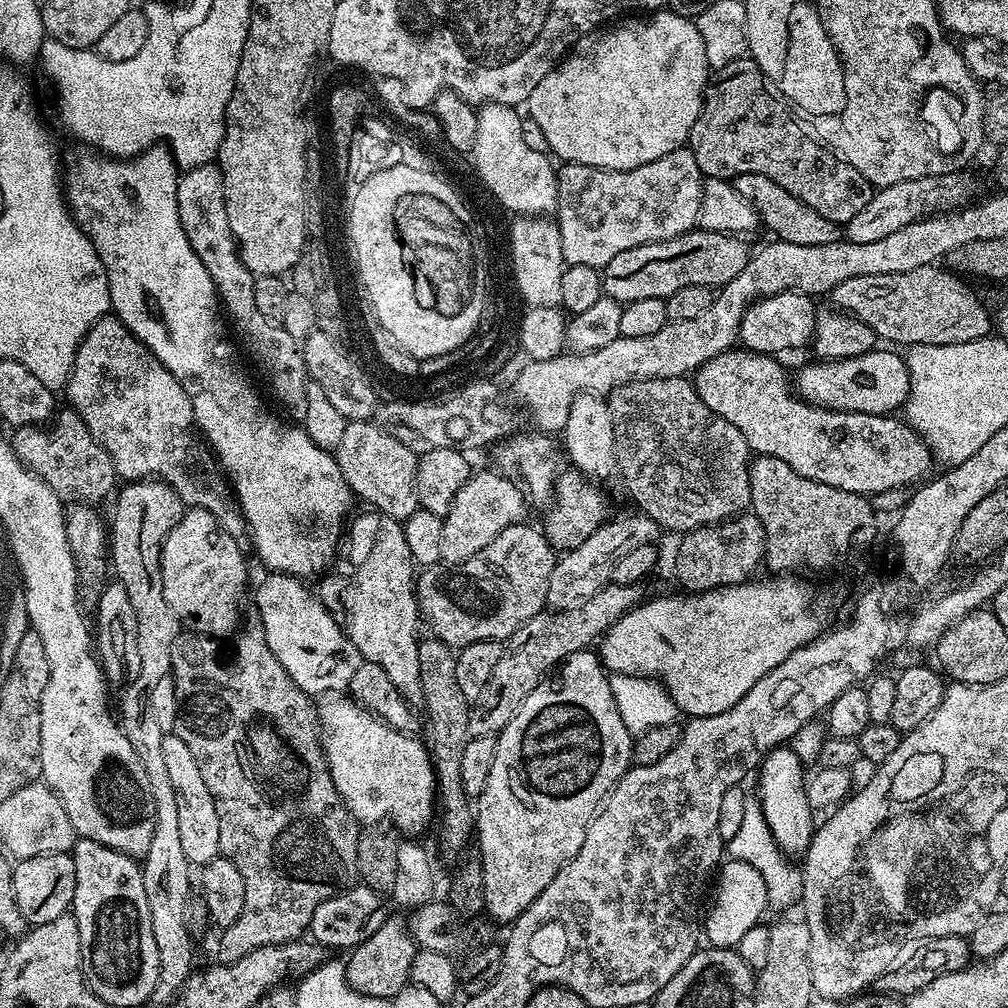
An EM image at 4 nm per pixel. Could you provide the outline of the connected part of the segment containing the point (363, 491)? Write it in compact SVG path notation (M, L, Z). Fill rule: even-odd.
M350 420L342 442L334 449L334 455L346 482L352 488L353 497L365 500L365 505L401 522L408 520L420 507L416 489L417 453L410 451L398 438L386 434L372 420Z

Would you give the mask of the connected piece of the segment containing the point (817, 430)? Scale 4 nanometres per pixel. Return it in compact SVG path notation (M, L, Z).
M729 350L710 358L710 362L696 369L694 383L702 402L706 402L706 406L710 406L714 414L726 418L730 426L738 426L753 453L782 458L786 466L798 470L798 474L806 478L814 478L814 482L826 482L826 486L838 486L842 490L850 490L869 498L875 497L877 492L907 489L907 484L919 485L929 475L927 472L934 465L932 450L924 441L923 435L913 430L903 419L892 414L875 416L818 408L798 398L790 383L790 376L784 373L784 368L776 361L779 359L775 355L736 351Z

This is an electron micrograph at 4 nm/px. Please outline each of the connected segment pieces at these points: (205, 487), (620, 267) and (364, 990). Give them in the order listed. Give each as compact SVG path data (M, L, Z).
M109 314L103 316L98 322L94 322L94 326L82 338L82 342L76 351L76 357L72 363L72 372L68 376L66 385L66 393L68 392L68 400L71 411L76 412L82 418L82 422L86 422L86 426L90 430L90 434L94 434L94 438L106 450L106 454L110 454L110 458L116 467L116 475L121 481L131 482L133 480L146 480L155 478L165 480L168 485L176 491L176 493L184 499L188 508L201 508L210 514L214 514L214 518L222 525L235 540L243 541L246 536L244 526L244 516L240 513L240 506L236 503L236 497L232 491L231 483L226 479L225 473L222 471L211 447L206 443L201 431L196 427L196 419L194 418L194 410L192 409L192 397L185 390L184 385L180 383L174 374L170 374L170 370L166 370L166 366L162 366L162 362L153 352L146 347L138 337L130 331L122 321L116 319L115 315Z
M693 230L675 236L662 242L650 242L630 250L622 250L602 270L602 292L603 295L614 298L620 304L629 304L638 298L658 298L667 300L674 290L682 290L682 286L706 286L713 290L719 289L726 282L738 278L746 266L750 255L750 248L743 244L741 237L727 232L706 232Z
M389 915L376 933L347 953L344 981L358 990L358 994L391 1001L410 982L411 963L417 951L418 945L408 932L405 917Z

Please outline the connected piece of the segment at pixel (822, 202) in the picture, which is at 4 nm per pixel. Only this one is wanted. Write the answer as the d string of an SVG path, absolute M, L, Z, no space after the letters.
M751 58L732 61L711 73L708 84L704 87L700 113L688 135L687 147L692 149L694 162L698 162L704 177L735 181L736 176L743 172L766 174L766 178L774 178L774 182L778 182L782 190L790 190L794 198L806 202L810 210L818 210L822 218L830 218L830 222L841 226L848 224L854 214L862 214L862 210L866 210L866 202L870 202L874 191L870 181L862 178L862 174L858 174L854 166L846 163L819 139L809 135L805 125L789 111L785 101L773 91L769 81L765 80L763 70Z

